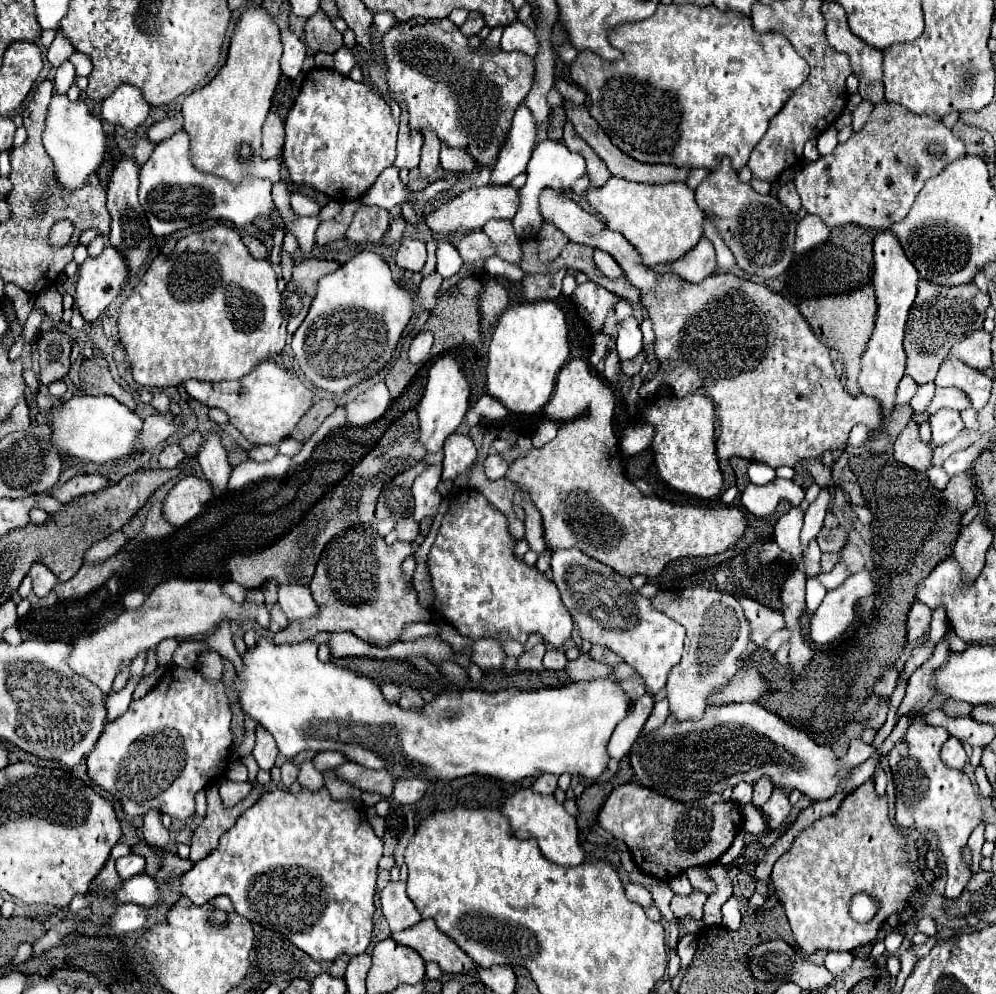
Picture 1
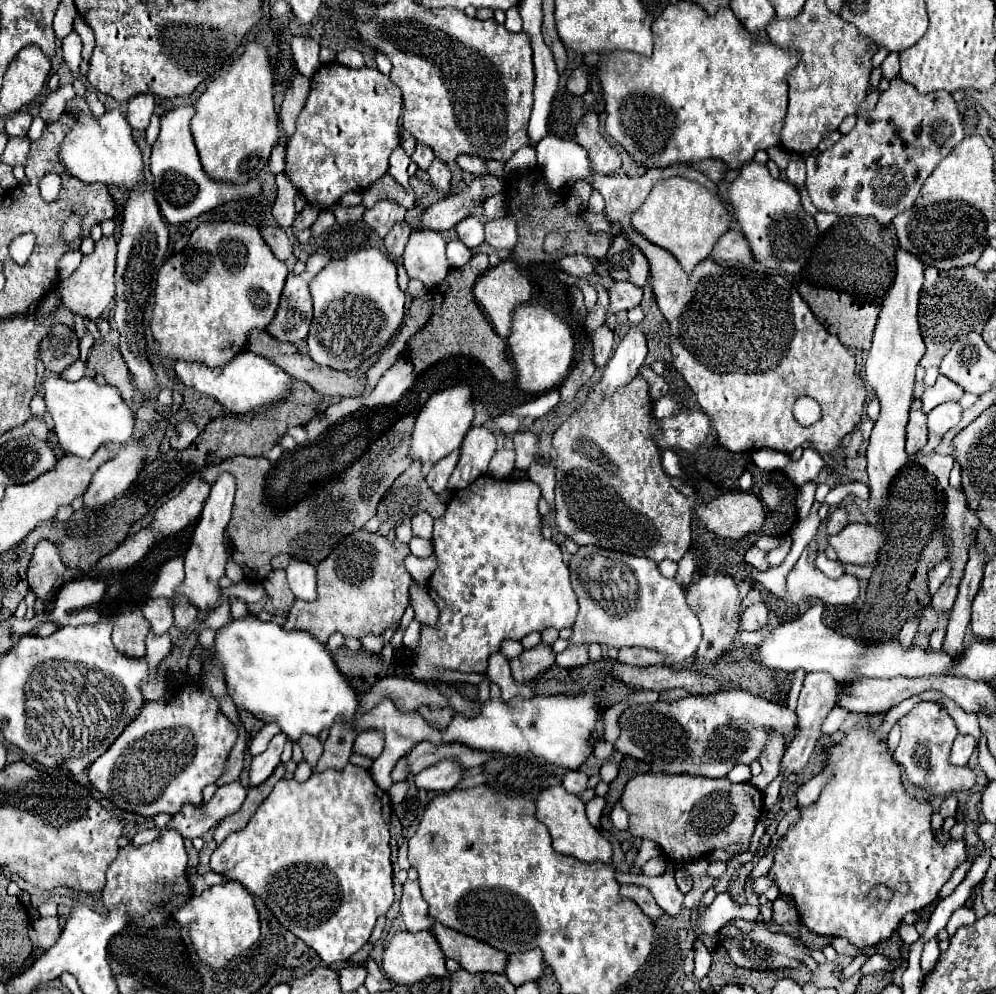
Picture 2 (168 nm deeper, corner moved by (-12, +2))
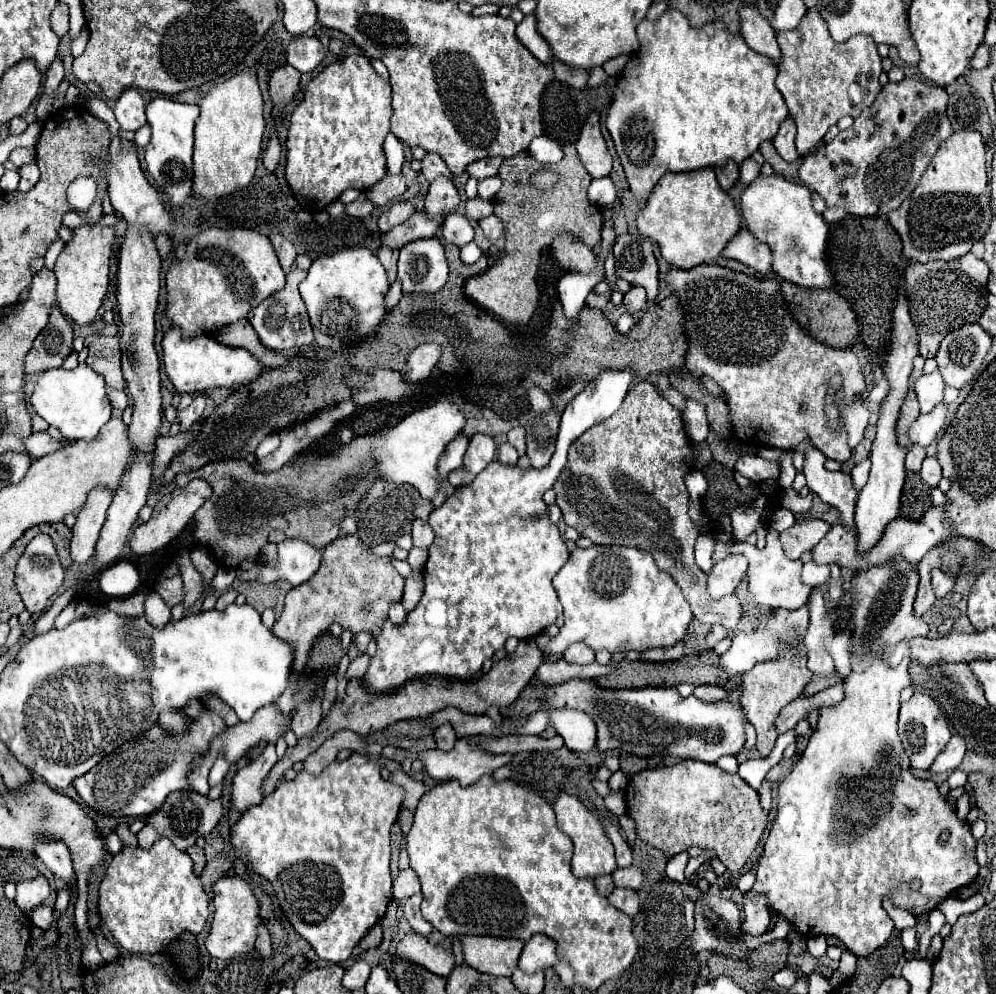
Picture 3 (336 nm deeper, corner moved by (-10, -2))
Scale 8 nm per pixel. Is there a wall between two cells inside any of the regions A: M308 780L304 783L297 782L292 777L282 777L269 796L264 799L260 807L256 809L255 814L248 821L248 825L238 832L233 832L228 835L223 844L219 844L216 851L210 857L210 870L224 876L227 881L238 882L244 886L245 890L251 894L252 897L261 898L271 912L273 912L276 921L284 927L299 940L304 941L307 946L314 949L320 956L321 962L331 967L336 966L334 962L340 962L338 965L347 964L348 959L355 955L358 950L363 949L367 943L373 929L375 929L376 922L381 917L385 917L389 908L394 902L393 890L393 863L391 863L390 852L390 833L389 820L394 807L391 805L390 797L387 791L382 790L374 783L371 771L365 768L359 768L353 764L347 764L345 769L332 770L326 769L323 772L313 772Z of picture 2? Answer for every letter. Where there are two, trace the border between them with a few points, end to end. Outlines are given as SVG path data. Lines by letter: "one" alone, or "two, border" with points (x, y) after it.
A: one

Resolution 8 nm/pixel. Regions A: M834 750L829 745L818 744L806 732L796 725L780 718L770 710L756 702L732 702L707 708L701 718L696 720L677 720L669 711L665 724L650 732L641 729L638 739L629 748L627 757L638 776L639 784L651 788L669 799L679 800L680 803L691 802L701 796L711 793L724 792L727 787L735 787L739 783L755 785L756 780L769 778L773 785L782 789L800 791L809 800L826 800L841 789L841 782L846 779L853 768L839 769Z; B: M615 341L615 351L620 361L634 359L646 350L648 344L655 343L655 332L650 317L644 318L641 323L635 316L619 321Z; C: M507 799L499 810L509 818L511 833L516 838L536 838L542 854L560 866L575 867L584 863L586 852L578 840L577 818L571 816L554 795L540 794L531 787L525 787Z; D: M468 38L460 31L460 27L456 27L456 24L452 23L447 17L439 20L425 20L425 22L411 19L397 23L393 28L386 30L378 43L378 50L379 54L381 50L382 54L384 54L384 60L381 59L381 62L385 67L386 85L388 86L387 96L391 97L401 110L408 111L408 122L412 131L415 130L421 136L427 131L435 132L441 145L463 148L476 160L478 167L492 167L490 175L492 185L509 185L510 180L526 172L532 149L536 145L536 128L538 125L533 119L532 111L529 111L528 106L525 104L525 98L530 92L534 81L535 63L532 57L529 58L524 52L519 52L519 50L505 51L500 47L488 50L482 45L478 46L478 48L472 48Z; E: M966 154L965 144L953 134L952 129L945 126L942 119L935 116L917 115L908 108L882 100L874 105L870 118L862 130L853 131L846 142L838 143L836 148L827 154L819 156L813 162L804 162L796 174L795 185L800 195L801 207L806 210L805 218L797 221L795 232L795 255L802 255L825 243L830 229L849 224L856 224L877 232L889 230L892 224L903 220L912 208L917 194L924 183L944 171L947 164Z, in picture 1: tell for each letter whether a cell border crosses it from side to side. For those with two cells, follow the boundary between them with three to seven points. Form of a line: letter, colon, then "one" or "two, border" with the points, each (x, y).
A: one
B: two, border (640, 323), (639, 328), (642, 335), (643, 351)
C: one
D: two, border (524, 101), (513, 114), (509, 129), (502, 139), (497, 159), (492, 166)
E: two, border (806, 213), (816, 215), (829, 229)

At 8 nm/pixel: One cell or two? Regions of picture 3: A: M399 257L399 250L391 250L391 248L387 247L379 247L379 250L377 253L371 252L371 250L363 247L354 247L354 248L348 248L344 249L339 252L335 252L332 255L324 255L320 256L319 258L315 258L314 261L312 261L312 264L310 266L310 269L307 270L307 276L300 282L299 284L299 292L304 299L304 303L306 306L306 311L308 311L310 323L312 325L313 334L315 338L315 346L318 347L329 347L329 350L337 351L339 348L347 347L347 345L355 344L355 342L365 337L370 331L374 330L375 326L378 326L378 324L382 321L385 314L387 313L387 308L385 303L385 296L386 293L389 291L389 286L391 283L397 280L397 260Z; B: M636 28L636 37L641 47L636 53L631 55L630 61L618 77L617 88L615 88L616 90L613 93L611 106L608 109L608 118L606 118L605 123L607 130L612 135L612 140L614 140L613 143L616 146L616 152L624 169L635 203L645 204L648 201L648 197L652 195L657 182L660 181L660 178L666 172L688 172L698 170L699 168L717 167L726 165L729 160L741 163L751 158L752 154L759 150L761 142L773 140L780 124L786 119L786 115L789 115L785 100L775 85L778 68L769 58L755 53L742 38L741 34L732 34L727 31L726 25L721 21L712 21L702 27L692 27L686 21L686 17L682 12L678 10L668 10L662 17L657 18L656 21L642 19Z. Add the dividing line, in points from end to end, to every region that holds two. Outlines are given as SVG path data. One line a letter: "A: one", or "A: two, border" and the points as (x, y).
A: two, border (376, 253), (375, 256), (381, 263), (386, 279), (390, 283)
B: one

